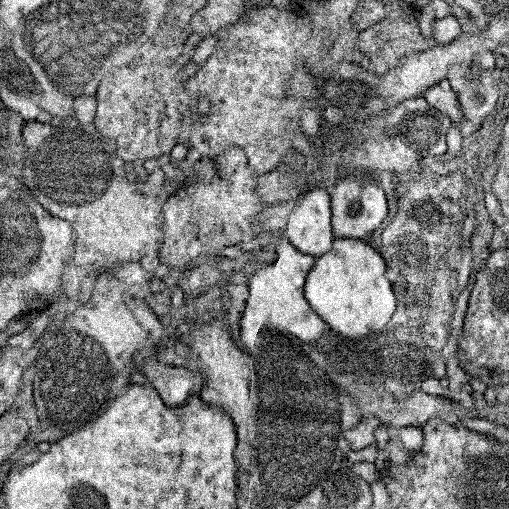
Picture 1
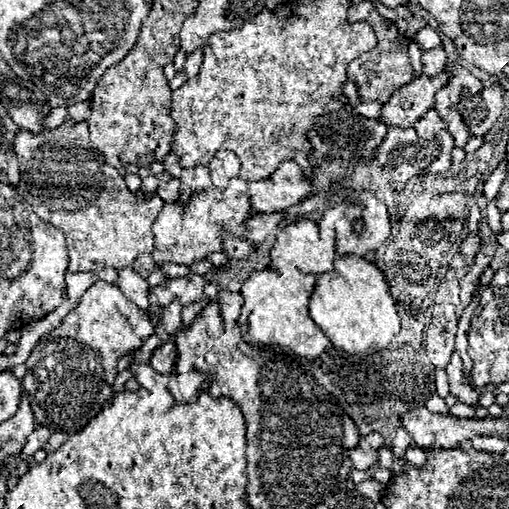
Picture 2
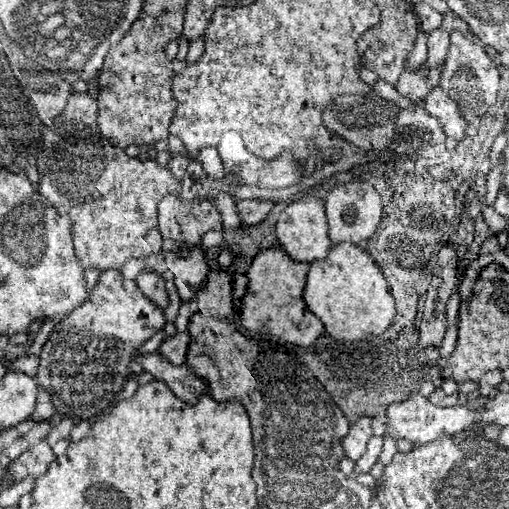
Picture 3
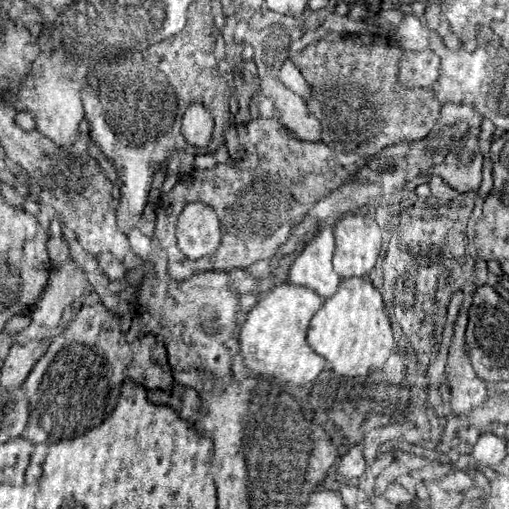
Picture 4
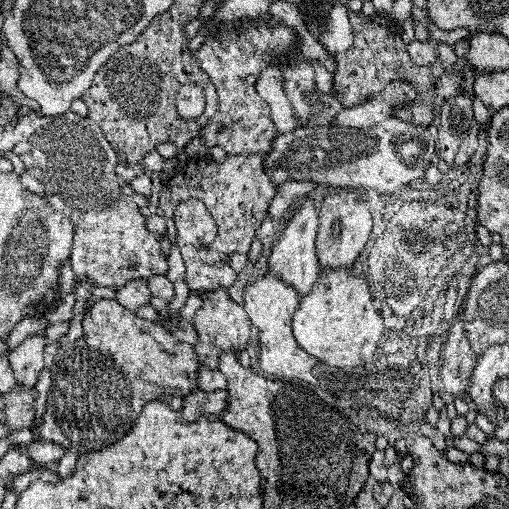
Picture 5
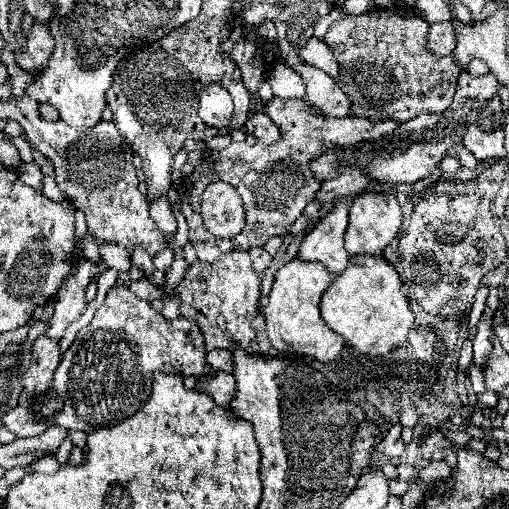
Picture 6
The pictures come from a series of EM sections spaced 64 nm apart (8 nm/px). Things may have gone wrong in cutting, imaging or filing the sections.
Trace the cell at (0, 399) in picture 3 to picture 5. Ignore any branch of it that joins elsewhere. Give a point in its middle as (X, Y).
(25, 364)

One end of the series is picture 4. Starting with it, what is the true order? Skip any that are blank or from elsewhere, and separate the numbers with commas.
4, 6, 5, 1, 2, 3

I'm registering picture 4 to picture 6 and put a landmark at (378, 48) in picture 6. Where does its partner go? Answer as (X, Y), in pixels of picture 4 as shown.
(353, 75)

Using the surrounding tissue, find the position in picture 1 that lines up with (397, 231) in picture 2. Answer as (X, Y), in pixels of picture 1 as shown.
(394, 213)

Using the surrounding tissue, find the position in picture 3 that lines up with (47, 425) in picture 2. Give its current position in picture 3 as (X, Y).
(66, 419)

